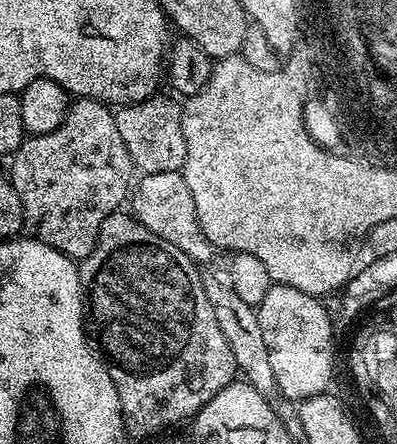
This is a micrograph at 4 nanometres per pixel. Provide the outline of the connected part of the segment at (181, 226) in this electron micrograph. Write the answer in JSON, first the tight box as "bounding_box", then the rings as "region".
{"bounding_box":[136,172,215,264],"region":[[[159,172],[147,174],[140,179],[141,187],[136,187],[137,206],[141,209],[140,221],[144,222],[163,240],[175,244],[193,262],[204,264],[213,258],[215,247],[207,240],[203,228],[199,224],[199,216],[195,212],[195,199],[191,197],[191,188],[187,188],[187,180],[181,172]]]}

